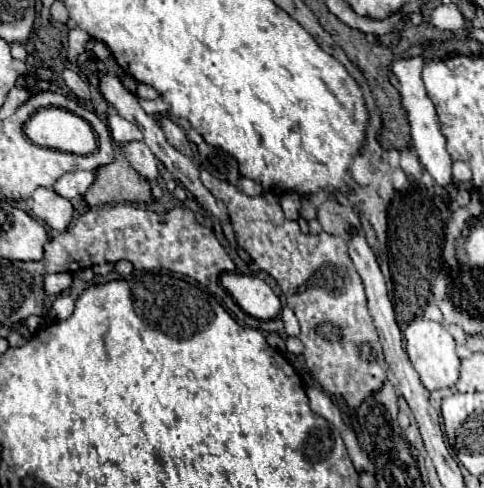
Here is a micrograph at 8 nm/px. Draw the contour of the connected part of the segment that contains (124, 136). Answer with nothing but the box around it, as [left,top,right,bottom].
[107,112,143,142]

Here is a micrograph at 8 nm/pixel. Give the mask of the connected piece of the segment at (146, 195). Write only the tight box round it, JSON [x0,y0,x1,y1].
[85,148,151,206]

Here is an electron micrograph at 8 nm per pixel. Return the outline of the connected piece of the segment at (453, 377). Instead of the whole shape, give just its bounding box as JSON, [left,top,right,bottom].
[403,320,459,392]

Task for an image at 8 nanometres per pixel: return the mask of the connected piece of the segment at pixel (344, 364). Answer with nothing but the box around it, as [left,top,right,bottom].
[201,170,389,408]

